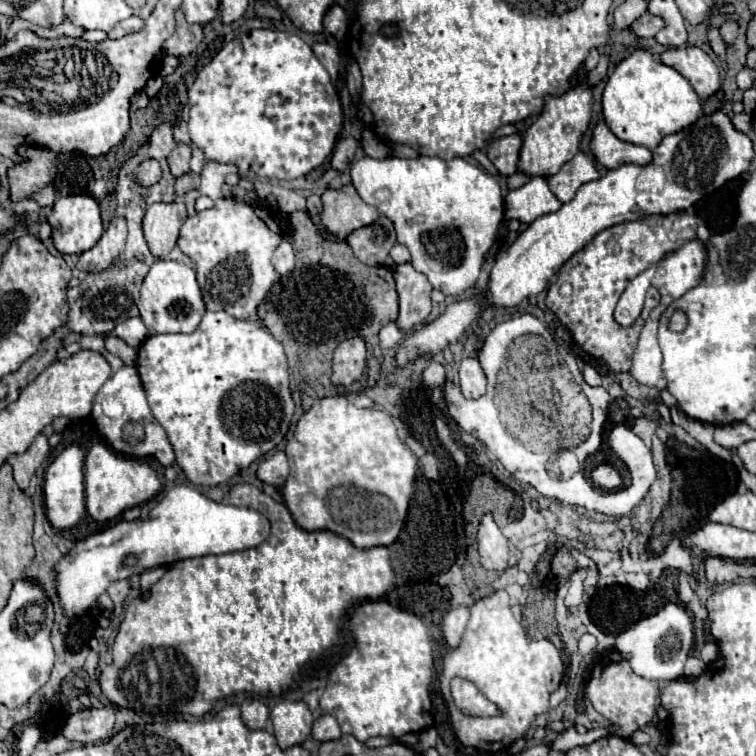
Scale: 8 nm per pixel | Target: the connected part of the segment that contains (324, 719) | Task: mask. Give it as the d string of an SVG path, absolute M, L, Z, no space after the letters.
M322 714L314 726L312 726L312 736L320 742L328 742L332 738L340 738L340 726L336 722L336 718L332 718L330 714Z

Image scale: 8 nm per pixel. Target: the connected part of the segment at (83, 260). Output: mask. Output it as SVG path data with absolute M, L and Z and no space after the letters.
M116 218L110 222L108 230L102 234L96 246L80 254L76 268L84 272L108 270L112 262L124 252L124 244L126 244L126 222L124 218Z

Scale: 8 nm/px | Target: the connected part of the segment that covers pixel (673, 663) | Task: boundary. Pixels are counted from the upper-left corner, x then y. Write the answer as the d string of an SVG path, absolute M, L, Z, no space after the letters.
M664 604L656 614L638 620L628 630L616 636L616 650L630 662L632 670L648 680L669 682L688 680L684 676L684 665L694 646L692 614L680 604Z

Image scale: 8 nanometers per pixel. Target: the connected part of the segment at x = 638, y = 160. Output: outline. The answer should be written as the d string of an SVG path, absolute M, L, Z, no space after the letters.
M598 124L594 128L592 152L604 168L618 168L622 164L644 166L652 162L652 152L648 148L618 140L604 124Z

